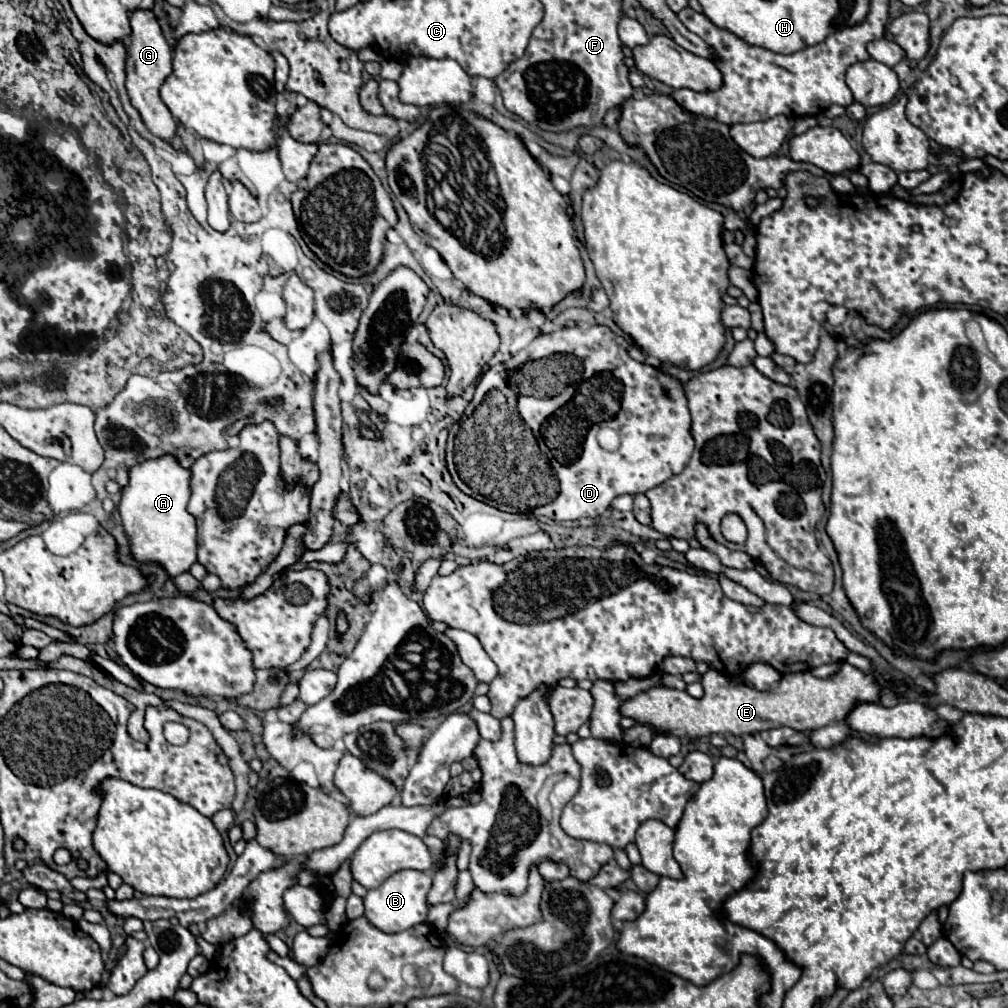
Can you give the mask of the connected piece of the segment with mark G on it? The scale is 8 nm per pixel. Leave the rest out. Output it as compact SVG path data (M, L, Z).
M134 11L130 15L130 41L124 41L126 49L128 49L128 61L126 61L126 89L130 95L132 105L140 111L144 125L148 127L148 131L168 143L174 143L174 139L178 139L178 123L172 117L172 113L168 111L168 107L164 105L164 101L160 99L160 85L164 83L164 79L172 73L172 49L164 39L164 33L154 17L154 13L150 11Z

